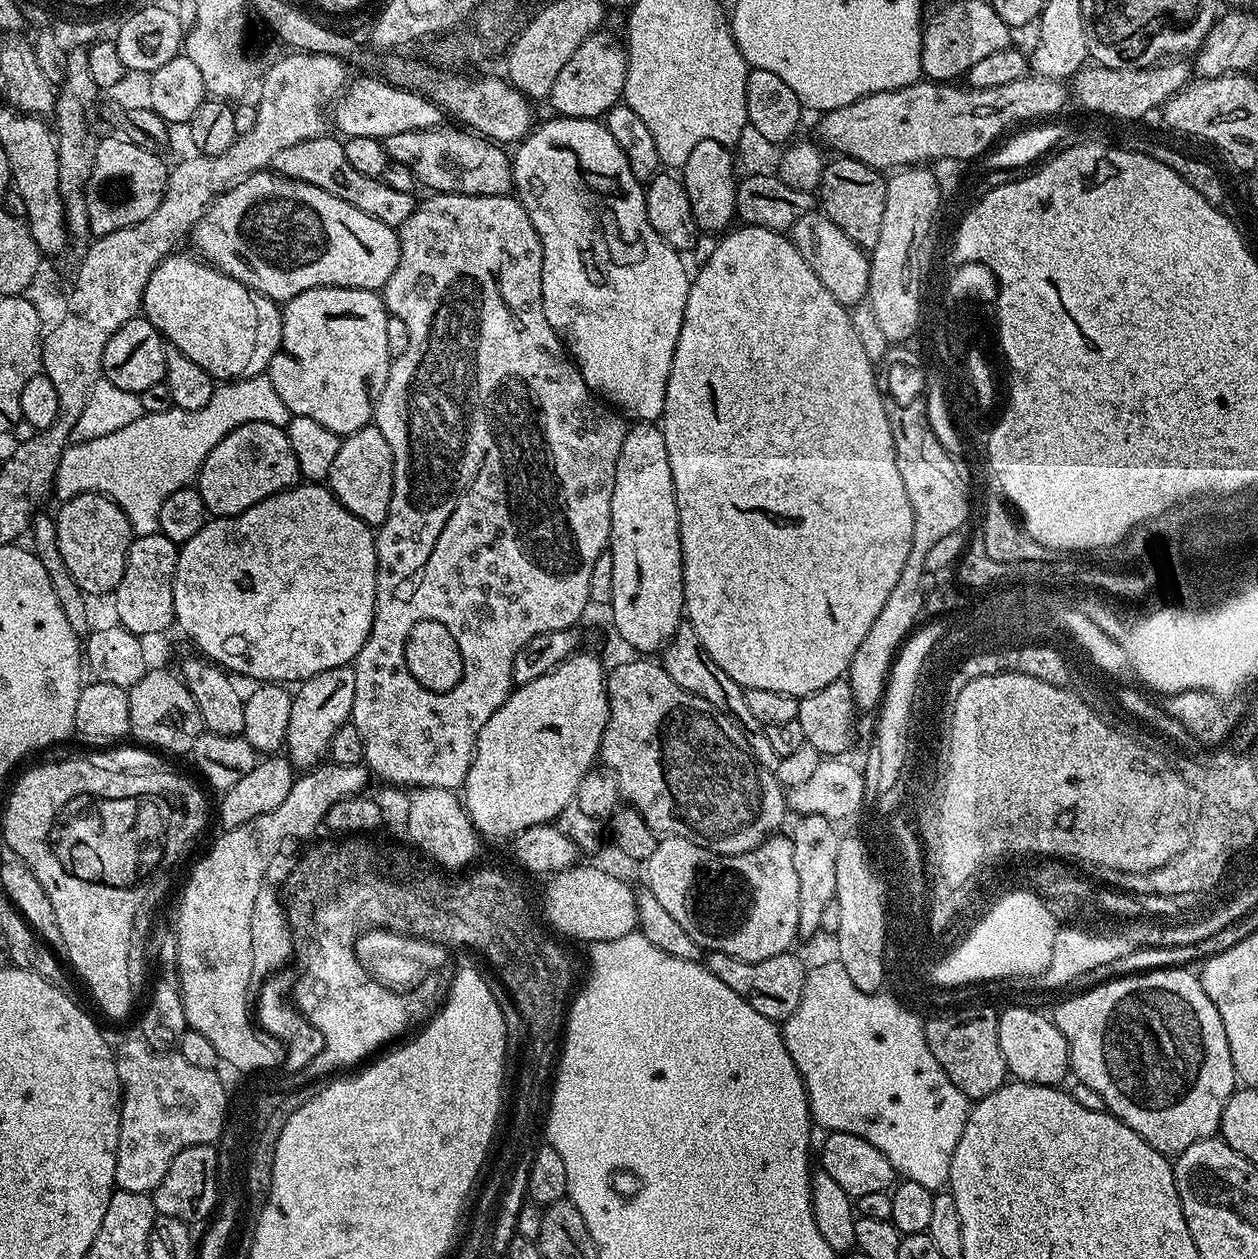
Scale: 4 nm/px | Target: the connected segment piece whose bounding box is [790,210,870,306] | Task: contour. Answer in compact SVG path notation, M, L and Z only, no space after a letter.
M813 210L802 214L798 222L790 229L792 245L802 254L806 266L818 274L822 286L834 294L839 304L855 306L868 295L868 283L870 282L870 256L863 248L859 248L834 222L824 215L823 211Z

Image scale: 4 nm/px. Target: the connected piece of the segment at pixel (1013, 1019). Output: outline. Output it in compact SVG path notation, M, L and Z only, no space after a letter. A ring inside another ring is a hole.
M1021 1006L1017 1011L1006 1010L1002 1014L998 1046L1002 1046L1002 1058L1006 1058L1008 1071L1017 1081L1056 1086L1064 1075L1069 1075L1068 1043L1062 1030L1058 1030L1055 1019L1048 1017L1047 1020L1042 1013L1028 1006Z

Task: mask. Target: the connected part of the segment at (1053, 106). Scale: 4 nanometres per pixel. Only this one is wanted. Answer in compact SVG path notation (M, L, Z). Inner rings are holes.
M1025 74L1021 80L1006 82L1006 86L956 87L960 86L952 82L917 82L905 88L899 88L897 92L879 92L858 98L858 102L850 102L850 106L842 106L838 110L823 113L819 117L819 143L824 146L829 144L836 151L833 153L849 156L877 170L915 168L942 160L972 162L985 155L1009 131L1007 128L1011 124L1020 126L1025 122L1043 121L1045 119L1043 116L1055 117L1052 115L1063 110L1068 96L1070 100L1069 89L1067 92L1061 81L1047 80L1035 74Z

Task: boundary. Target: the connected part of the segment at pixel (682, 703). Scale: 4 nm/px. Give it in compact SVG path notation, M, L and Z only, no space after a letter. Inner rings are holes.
M632 658L625 664L620 664L616 669L607 673L608 682L608 726L604 731L604 737L600 743L599 763L611 775L616 778L616 785L620 787L620 795L631 807L640 811L646 818L646 822L658 834L664 836L681 836L698 846L702 846L711 852L717 852L723 856L733 856L754 850L769 836L779 833L784 824L784 815L789 815L790 809L786 799L785 789L776 781L776 773L771 768L762 766L756 761L756 756L750 750L742 730L736 725L732 717L726 715L722 710L710 706L706 698L698 698L698 694L690 694L690 690L682 690L670 674L666 674L663 663L654 661L652 658Z

